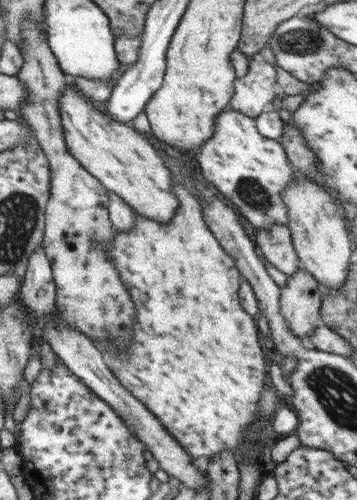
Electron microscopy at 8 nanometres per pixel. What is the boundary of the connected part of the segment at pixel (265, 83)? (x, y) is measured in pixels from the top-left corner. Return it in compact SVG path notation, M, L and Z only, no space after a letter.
M250 57L248 74L234 80L234 96L229 107L255 119L262 112L271 109L273 99L279 91L274 66L266 61L257 62Z

